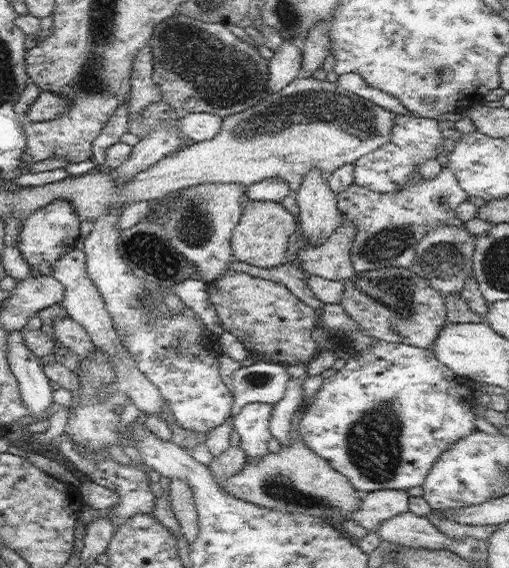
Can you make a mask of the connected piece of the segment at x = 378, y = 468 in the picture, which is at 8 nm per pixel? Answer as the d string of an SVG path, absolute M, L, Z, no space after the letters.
M377 340L376 344L364 356L357 359L349 359L345 363L345 368L327 378L321 389L315 394L315 400L311 405L305 406L305 412L301 417L299 433L302 436L303 443L316 455L319 459L327 461L331 468L343 476L347 476L347 480L362 493L370 493L375 490L395 489L409 490L414 486L423 486L427 473L431 471L433 463L438 460L441 452L444 452L449 446L452 446L456 440L473 433L477 430L475 426L475 415L472 412L474 405L477 403L477 397L474 393L475 382L467 377L461 377L454 374L446 364L439 362L434 352L423 348L416 348L402 343L389 343Z

